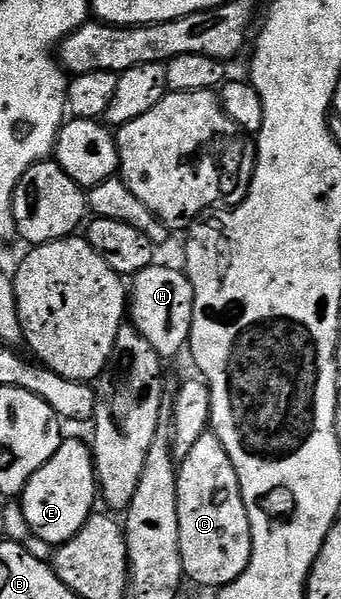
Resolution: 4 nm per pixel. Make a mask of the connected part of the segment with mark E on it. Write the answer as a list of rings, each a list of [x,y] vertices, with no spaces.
[[[67,437],[60,444],[60,448],[56,448],[52,460],[48,460],[48,464],[41,466],[30,477],[20,495],[20,503],[31,535],[35,539],[38,537],[40,541],[47,542],[50,548],[57,548],[63,546],[68,540],[72,540],[72,536],[76,536],[76,532],[84,528],[90,515],[95,513],[94,498],[96,502],[99,494],[98,476],[94,472],[94,456],[91,447],[87,443],[85,446],[78,438]]]

